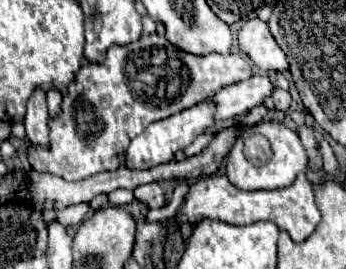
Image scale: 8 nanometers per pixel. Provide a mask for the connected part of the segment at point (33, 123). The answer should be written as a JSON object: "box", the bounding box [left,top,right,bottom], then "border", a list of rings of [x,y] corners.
{"box":[23,90,49,146],"border":[[[35,90],[29,98],[23,124],[27,128],[29,146],[49,146],[49,114],[43,90]]]}

